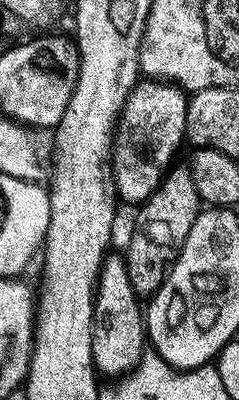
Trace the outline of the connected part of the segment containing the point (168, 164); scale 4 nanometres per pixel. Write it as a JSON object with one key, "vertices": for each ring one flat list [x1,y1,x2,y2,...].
{"vertices":[[158,80,140,81,129,96,113,142,113,190,122,201,147,203,171,173,179,149,185,146,188,101,178,86]]}

